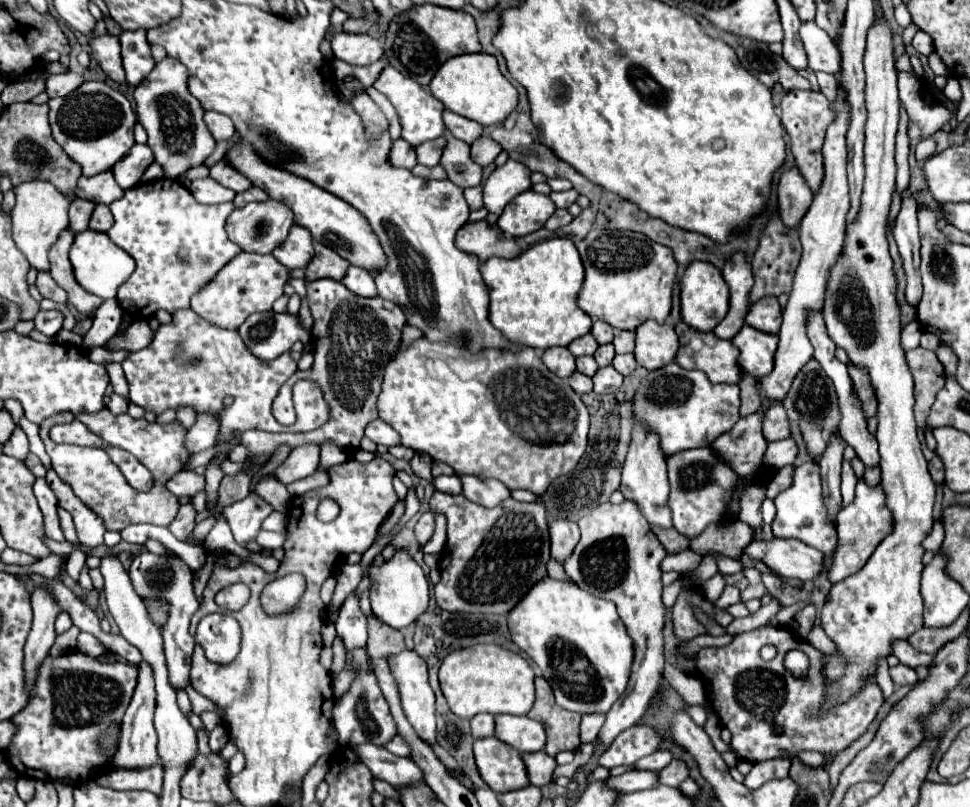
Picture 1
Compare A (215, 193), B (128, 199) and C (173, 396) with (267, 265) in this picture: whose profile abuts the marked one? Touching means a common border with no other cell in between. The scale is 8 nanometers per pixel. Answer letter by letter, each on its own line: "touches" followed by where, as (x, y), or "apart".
A: apart
B: touches (213, 278)
C: touches (212, 322)

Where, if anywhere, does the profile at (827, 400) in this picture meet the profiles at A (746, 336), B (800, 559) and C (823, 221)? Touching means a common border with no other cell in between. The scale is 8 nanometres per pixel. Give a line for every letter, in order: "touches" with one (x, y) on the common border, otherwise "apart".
A: apart
B: apart
C: touches (793, 379)

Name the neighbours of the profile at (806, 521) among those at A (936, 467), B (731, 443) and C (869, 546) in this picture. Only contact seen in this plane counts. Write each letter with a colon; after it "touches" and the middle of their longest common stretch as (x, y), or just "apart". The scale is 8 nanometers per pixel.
A: apart
B: apart
C: touches (837, 535)

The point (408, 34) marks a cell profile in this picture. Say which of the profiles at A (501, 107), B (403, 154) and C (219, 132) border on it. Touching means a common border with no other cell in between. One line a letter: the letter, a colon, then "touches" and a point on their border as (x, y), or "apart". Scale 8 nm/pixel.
A: touches (448, 59)
B: apart
C: apart

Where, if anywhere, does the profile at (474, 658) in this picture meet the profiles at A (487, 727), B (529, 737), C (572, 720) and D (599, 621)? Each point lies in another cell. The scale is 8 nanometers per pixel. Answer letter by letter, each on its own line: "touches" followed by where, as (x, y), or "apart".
A: touches (482, 712)
B: touches (511, 714)
C: touches (534, 693)
D: touches (527, 658)

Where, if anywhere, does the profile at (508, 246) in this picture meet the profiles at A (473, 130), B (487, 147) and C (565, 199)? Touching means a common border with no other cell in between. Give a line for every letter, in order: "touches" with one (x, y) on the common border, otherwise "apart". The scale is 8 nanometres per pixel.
A: apart
B: apart
C: apart

